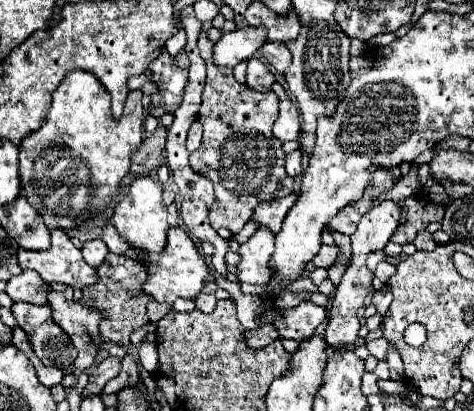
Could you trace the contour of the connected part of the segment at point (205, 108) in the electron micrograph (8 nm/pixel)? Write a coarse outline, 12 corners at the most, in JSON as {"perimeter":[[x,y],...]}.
{"perimeter":[[207,63],[195,173],[211,177],[213,229],[239,233],[293,191],[279,97]]}

